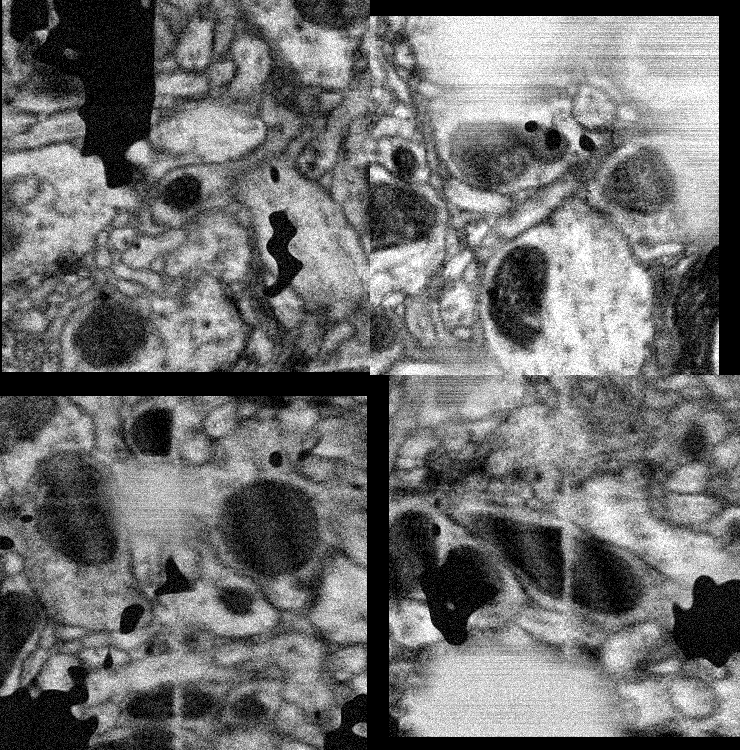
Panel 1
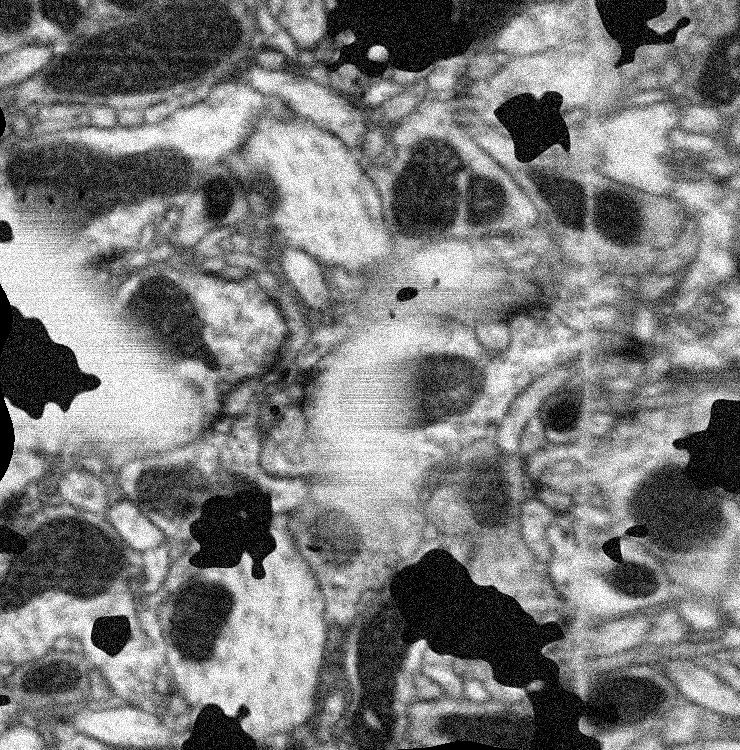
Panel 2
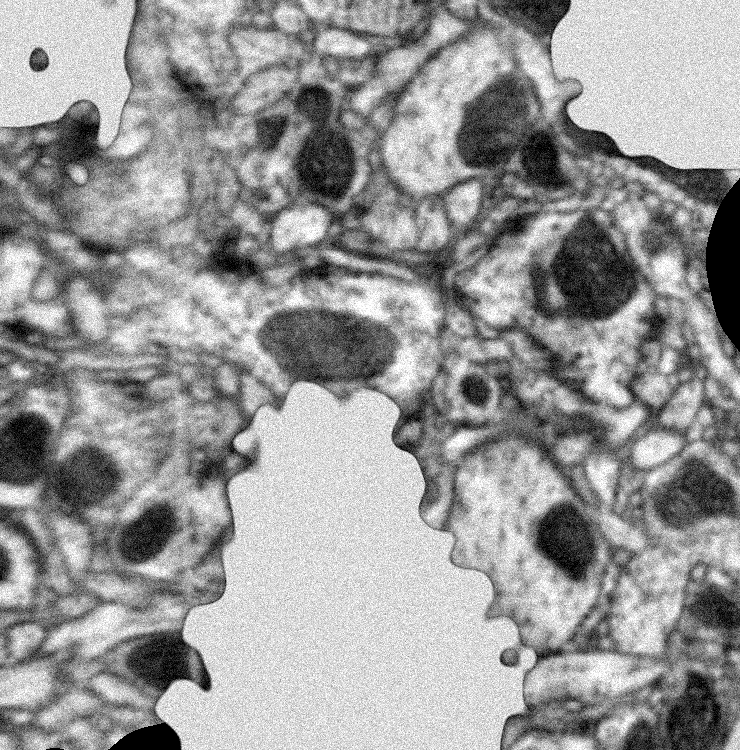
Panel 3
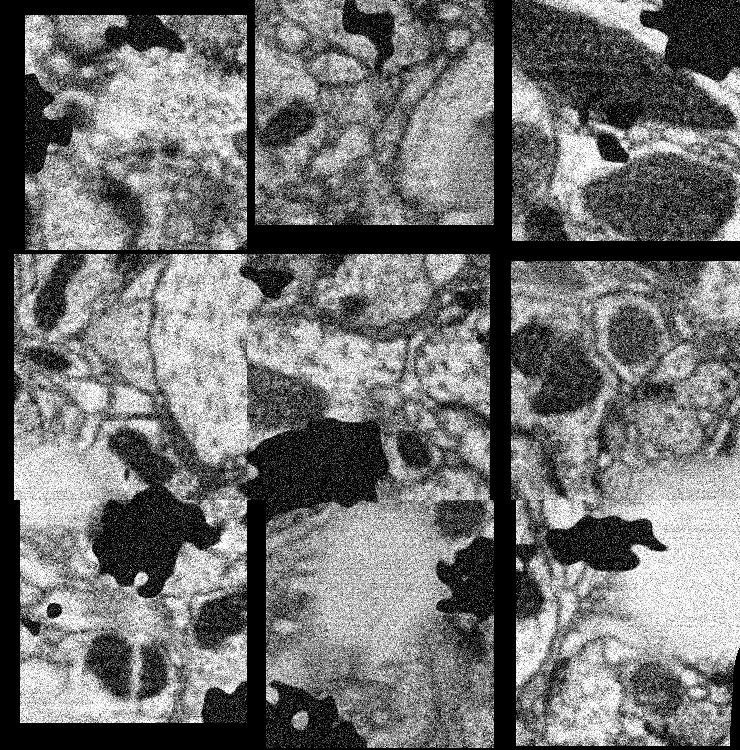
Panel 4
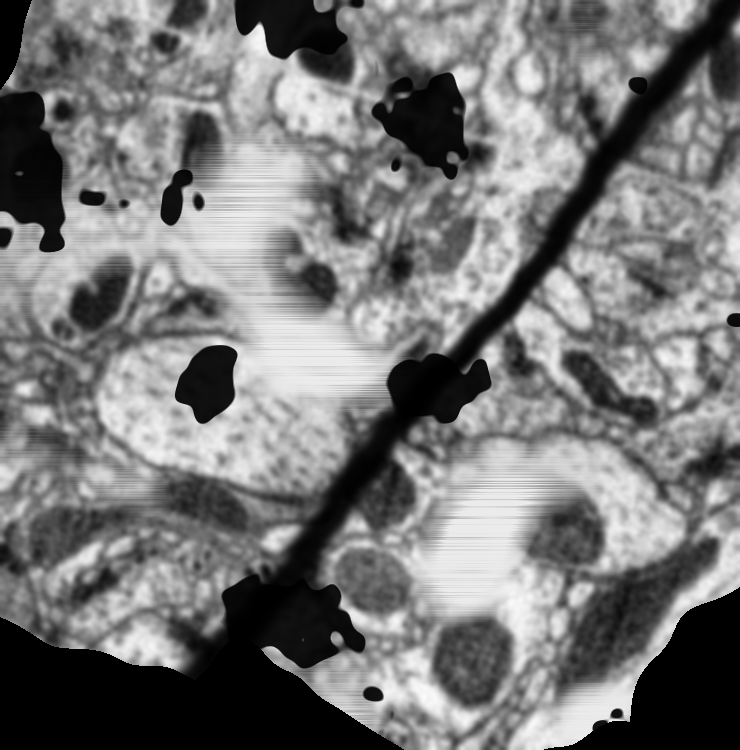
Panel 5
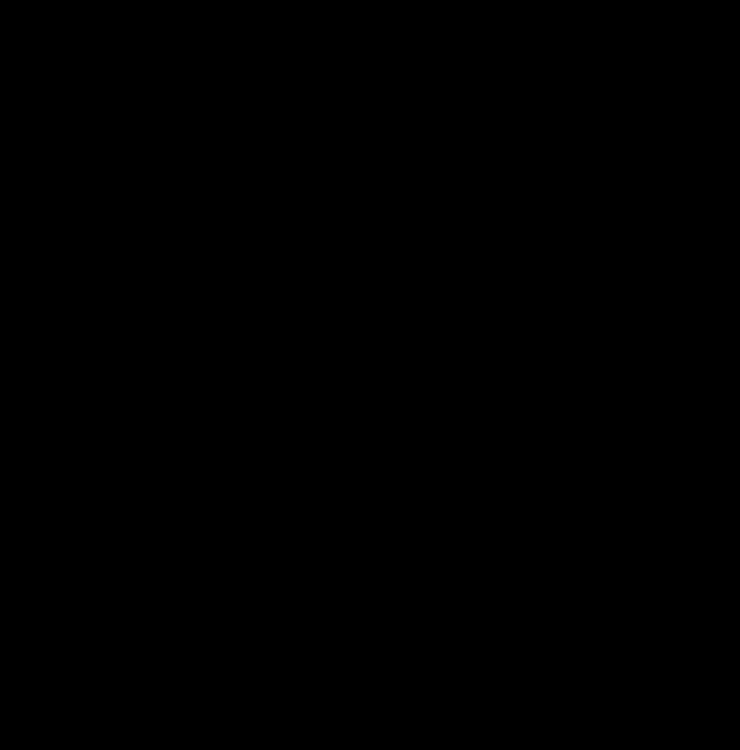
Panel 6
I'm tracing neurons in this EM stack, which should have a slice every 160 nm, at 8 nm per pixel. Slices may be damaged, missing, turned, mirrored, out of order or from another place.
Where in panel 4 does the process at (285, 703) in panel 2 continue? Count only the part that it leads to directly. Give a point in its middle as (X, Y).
(226, 353)

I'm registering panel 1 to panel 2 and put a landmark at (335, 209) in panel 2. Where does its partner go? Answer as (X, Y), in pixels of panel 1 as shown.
(295, 215)

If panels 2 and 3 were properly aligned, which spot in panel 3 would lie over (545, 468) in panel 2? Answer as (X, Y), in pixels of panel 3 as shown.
(217, 428)

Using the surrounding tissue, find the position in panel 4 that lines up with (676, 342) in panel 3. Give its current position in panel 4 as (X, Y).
(651, 444)

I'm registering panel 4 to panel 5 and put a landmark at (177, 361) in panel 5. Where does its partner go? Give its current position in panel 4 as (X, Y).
(195, 367)

